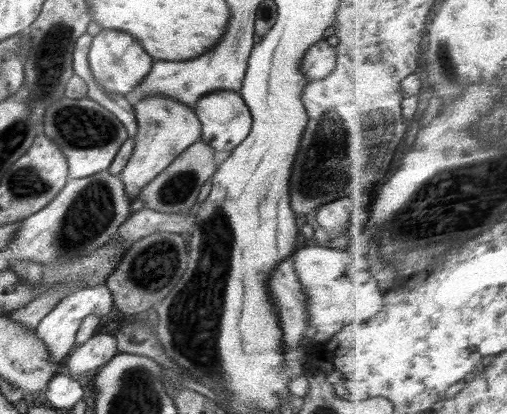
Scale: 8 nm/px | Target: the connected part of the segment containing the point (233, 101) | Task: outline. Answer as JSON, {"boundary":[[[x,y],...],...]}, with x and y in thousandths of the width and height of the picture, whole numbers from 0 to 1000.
{"boundary":[[[428,217],[396,232],[383,256],[383,271],[396,295],[396,333],[404,348],[432,367],[456,367],[479,343],[497,307],[499,285],[479,237],[456,217]]]}

